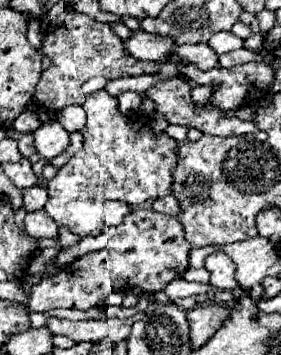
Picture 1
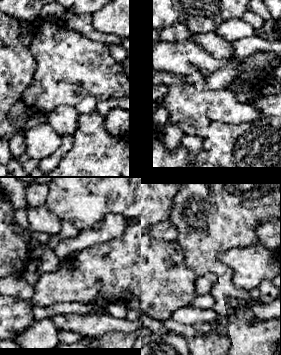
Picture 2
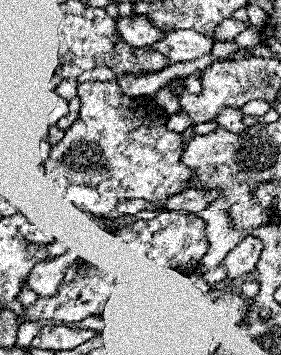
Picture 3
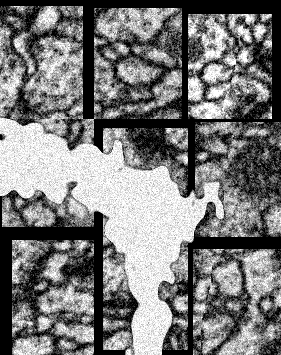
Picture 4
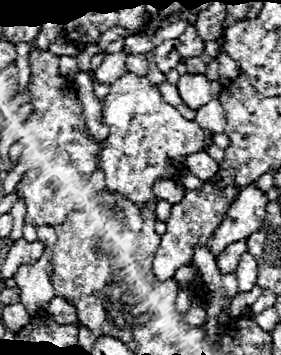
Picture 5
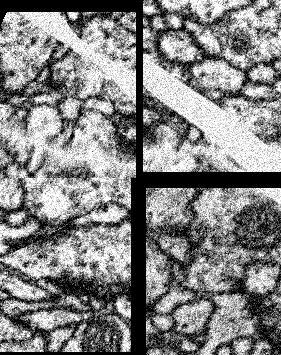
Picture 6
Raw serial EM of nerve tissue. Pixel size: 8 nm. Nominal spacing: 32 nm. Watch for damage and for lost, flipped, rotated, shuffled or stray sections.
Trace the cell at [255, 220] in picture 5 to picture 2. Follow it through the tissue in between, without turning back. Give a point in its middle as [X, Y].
[177, 59]

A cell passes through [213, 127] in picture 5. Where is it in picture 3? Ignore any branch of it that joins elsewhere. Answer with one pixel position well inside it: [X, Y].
[68, 89]

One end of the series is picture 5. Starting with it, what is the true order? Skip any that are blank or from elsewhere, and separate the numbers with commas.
5, 2, 1, 4, 6, 3

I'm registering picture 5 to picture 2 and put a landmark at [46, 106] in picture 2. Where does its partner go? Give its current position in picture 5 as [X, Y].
[228, 99]

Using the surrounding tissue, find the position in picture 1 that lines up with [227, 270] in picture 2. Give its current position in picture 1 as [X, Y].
[230, 265]

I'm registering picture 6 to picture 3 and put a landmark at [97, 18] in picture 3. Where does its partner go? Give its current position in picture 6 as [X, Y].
[128, 42]

